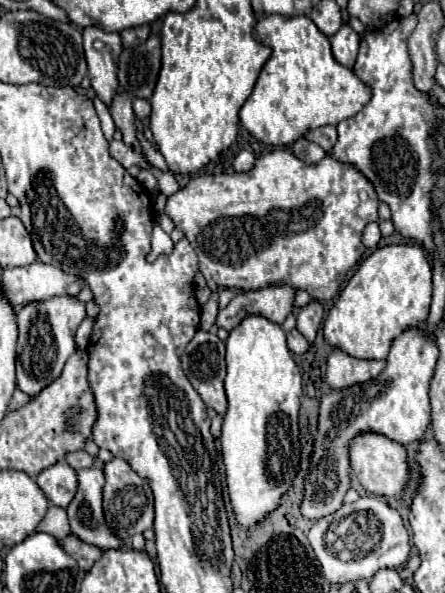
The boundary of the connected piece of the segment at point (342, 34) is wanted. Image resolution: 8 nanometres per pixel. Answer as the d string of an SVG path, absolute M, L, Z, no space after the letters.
M344 24L334 36L330 36L330 42L332 42L332 54L334 54L334 58L340 64L352 68L354 62L356 62L360 36L348 24Z

